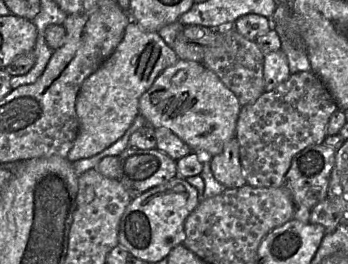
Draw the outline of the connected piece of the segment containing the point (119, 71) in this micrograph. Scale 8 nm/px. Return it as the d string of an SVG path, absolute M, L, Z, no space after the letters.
M131 21L123 38L111 56L82 83L76 99L76 114L79 120L79 132L66 158L75 162L92 157L120 139L139 114L139 99L153 84L157 76L168 66L178 60L174 49L167 45L158 32L142 29L135 21Z

